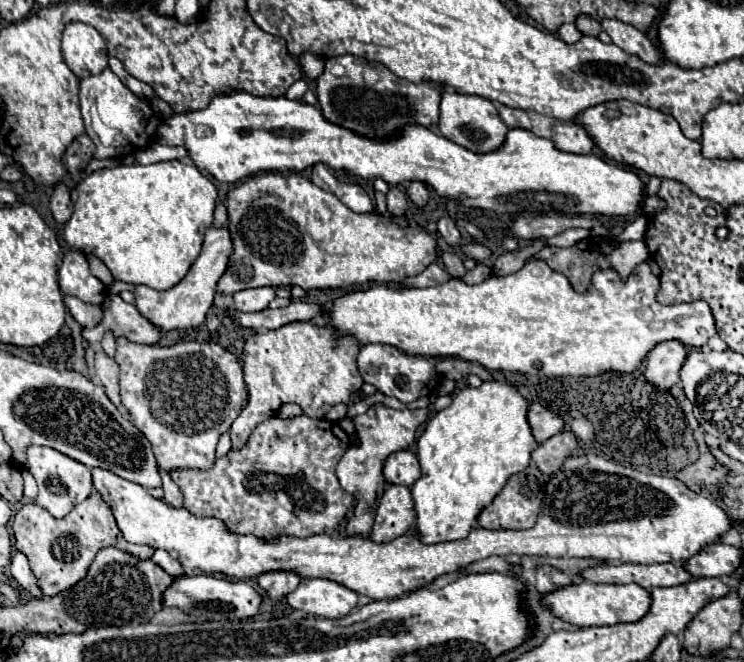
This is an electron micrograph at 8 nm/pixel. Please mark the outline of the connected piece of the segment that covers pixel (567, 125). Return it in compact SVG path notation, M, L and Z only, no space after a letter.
M556 122L552 140L560 150L570 150L572 154L590 154L594 148L594 140L578 122Z

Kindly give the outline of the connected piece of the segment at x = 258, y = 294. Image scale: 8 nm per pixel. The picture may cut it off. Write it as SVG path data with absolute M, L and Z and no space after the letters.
M250 288L234 294L234 306L240 312L260 312L276 298L274 288Z

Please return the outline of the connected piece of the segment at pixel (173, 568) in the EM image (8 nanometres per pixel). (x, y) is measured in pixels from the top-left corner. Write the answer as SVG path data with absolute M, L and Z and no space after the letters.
M156 549L154 553L154 558L152 558L158 566L162 566L172 578L180 578L184 574L182 570L182 564L178 560L174 560L170 554L166 554L164 549Z

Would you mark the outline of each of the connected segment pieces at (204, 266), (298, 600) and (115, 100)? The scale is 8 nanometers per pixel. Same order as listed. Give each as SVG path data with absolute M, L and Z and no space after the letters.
M210 226L206 230L200 256L192 264L188 274L174 288L158 292L158 290L148 288L148 286L136 286L134 296L136 296L138 310L142 312L142 316L146 316L152 324L162 328L164 332L174 330L174 328L196 328L196 326L200 326L204 322L206 312L212 306L212 300L216 294L216 284L218 284L220 276L226 272L230 254L232 254L232 238L230 238L228 228Z
M306 578L286 600L294 610L336 620L356 608L358 594L328 578Z
M106 68L106 70L102 70L100 74L96 74L96 76L88 76L88 78L82 78L80 80L80 108L82 108L82 116L84 116L84 124L86 124L86 134L94 140L94 144L96 144L96 158L98 160L102 160L102 158L114 158L114 156L120 156L122 152L130 152L132 148L136 150L140 150L142 146L108 146L108 148L104 148L102 144L100 144L100 138L96 136L96 132L92 130L92 126L90 126L90 106L92 104L98 104L98 112L100 112L100 118L108 124L108 126L112 126L112 128L118 128L120 130L120 134L126 138L126 142L128 144L150 144L152 140L154 140L154 134L156 134L156 130L158 130L158 124L160 124L160 120L158 122L152 122L154 120L154 112L152 112L152 108L144 102L144 100L140 100L130 88L126 88L122 82L120 82L120 78L110 70L110 68Z

